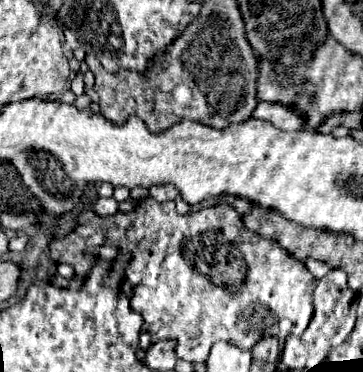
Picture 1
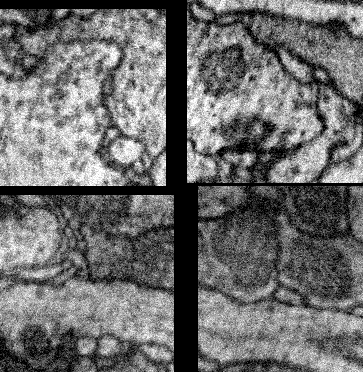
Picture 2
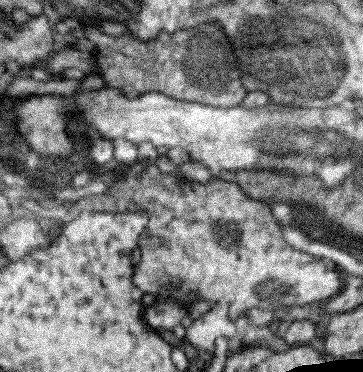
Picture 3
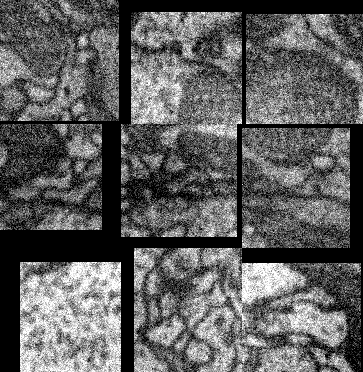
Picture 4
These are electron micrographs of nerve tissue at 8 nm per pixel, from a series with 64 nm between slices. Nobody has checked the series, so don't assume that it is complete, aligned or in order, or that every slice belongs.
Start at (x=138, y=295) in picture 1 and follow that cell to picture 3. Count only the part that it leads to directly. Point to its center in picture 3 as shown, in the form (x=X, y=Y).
(x=213, y=244)

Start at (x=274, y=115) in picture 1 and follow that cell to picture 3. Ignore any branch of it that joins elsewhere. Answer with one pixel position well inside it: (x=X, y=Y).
(x=254, y=100)

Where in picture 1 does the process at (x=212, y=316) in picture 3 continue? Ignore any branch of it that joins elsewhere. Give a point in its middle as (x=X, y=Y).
(x=227, y=367)

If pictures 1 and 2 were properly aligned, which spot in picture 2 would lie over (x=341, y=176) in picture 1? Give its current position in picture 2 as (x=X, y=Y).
(x=358, y=345)

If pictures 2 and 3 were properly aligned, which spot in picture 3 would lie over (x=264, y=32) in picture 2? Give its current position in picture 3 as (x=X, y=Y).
(x=268, y=201)

